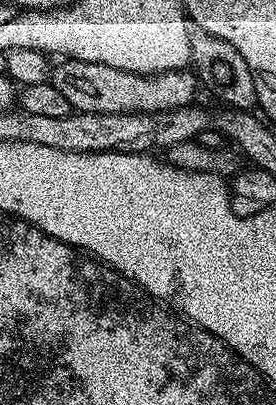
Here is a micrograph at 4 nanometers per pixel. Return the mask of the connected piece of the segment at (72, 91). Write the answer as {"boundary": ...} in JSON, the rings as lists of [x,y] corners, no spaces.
{"boundary":[[[63,58],[50,68],[49,82],[68,100],[68,105],[78,113],[152,113],[188,107],[195,102],[194,94],[200,91],[195,72],[190,69],[171,71],[147,77],[133,75],[124,69],[112,69],[112,65],[100,65],[96,61]]]}

